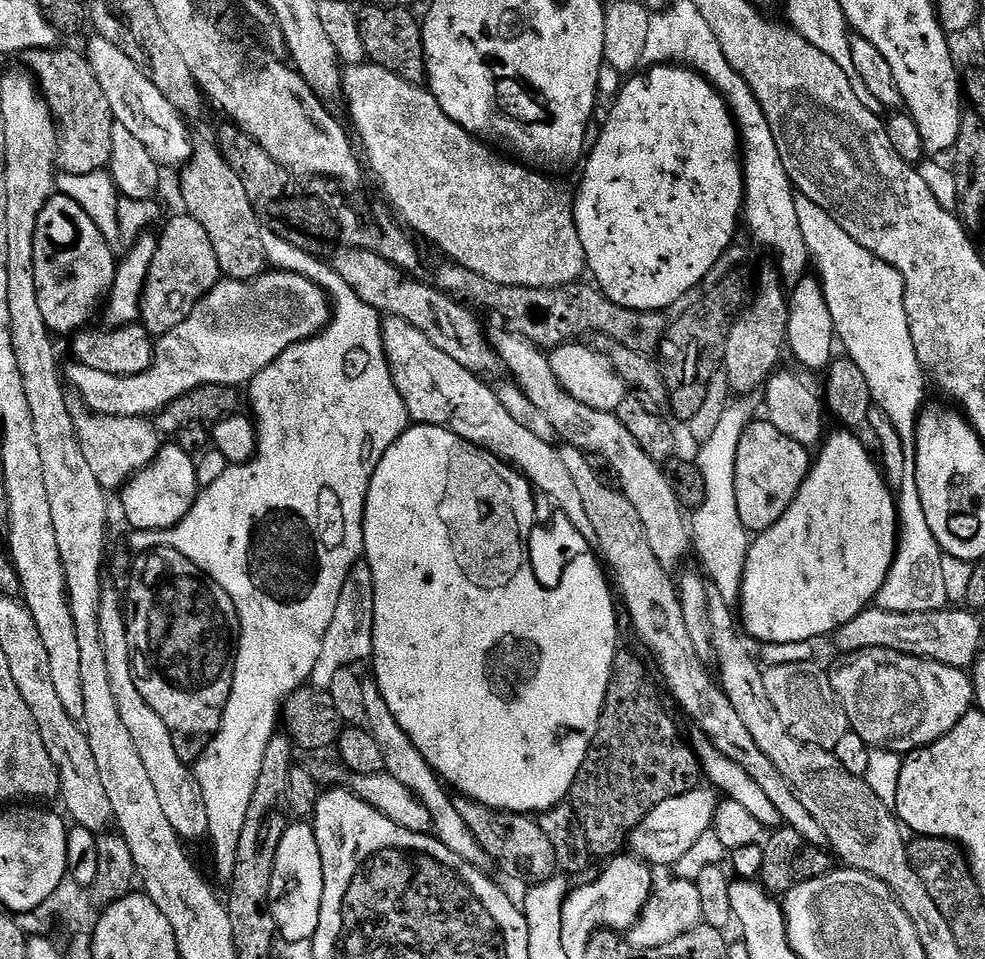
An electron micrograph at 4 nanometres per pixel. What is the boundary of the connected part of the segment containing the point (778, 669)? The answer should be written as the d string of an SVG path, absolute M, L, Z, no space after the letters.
M794 662L793 664L774 664L763 669L766 694L774 702L782 723L798 742L815 748L835 750L842 734L850 731L846 710L830 682L828 672L820 669L816 662Z

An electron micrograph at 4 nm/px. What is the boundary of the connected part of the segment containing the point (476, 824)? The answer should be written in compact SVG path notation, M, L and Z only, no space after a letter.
M461 796L455 799L455 809L470 826L475 840L486 850L489 859L495 864L497 862L501 870L512 879L533 885L548 881L549 878L557 875L559 864L554 854L554 846L533 817L525 813L498 811Z

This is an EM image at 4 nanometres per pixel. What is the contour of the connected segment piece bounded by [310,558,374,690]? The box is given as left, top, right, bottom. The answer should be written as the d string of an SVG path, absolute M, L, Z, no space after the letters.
M367 559L357 560L350 574L346 574L346 583L342 585L342 594L338 594L338 606L334 606L334 622L322 642L322 654L318 654L318 666L314 666L311 687L327 690L334 682L338 672L343 668L360 666L360 663L371 661L372 643L374 642L374 570L370 570Z

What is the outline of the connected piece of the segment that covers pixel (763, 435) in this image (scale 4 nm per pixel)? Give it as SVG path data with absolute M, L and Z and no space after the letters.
M760 418L757 424L756 421L749 423L738 442L734 470L738 518L742 518L742 526L749 534L764 532L790 510L798 490L802 490L802 482L806 482L812 461L809 449L794 442L794 438L786 438L786 434L767 419Z

